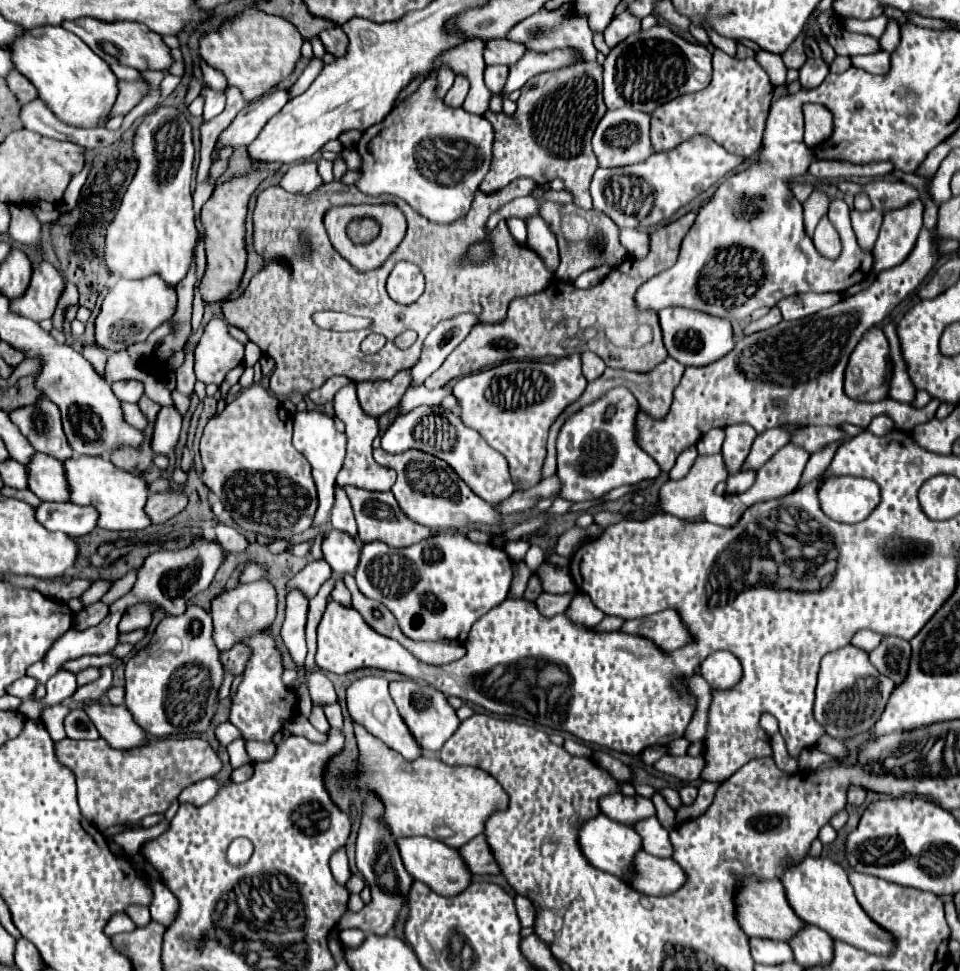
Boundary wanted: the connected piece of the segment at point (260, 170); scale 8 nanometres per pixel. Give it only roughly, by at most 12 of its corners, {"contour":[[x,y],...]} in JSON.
{"contour":[[280,164],[214,190],[202,206],[208,266],[200,290],[222,302],[244,266],[250,194]]}

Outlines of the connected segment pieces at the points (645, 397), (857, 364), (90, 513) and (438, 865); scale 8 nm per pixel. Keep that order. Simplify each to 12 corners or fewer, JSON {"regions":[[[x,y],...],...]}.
{"regions":[[[668,356],[630,390],[652,418],[664,418],[684,366]],[[872,326],[850,354],[846,396],[888,394],[888,340]],[[36,506],[46,530],[78,538],[96,528],[92,506]],[[396,838],[404,868],[442,896],[470,884],[458,850]]]}

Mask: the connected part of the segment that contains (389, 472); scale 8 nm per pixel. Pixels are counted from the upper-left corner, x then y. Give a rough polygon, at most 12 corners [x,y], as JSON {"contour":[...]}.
{"contour":[[354,382],[336,392],[348,452],[338,486],[388,492],[392,468],[372,458],[378,420],[360,408]]}

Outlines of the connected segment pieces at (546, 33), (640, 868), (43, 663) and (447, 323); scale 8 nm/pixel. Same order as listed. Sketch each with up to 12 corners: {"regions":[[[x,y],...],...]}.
{"regions":[[[564,4],[518,22],[506,38],[528,50],[576,48],[596,60],[586,18]],[[640,850],[628,886],[646,896],[666,896],[686,874],[672,858]],[[112,610],[96,626],[68,630],[28,668],[46,684],[60,666],[84,654],[108,654],[118,644]],[[476,314],[440,322],[424,340],[412,386],[436,372],[468,336]]]}

